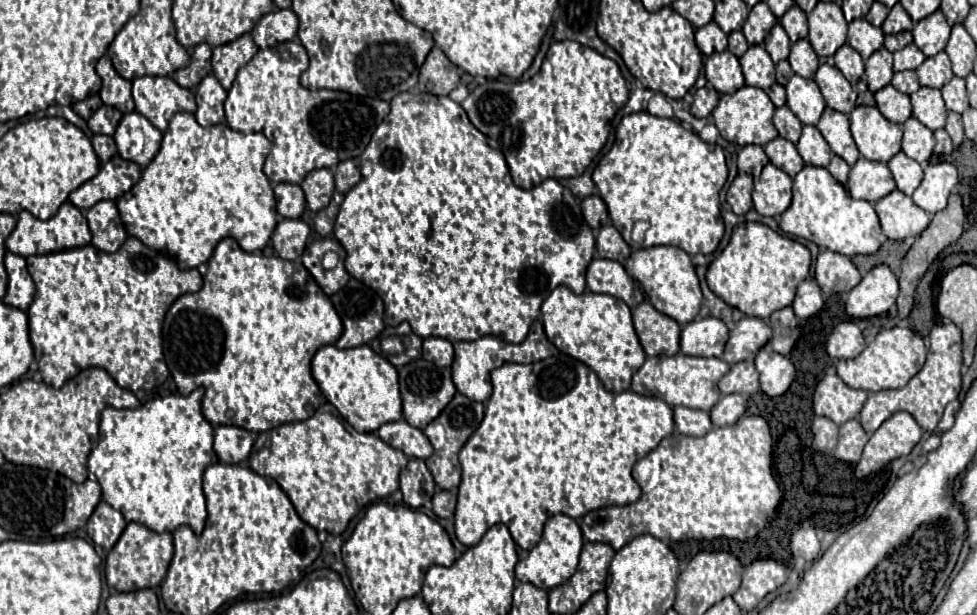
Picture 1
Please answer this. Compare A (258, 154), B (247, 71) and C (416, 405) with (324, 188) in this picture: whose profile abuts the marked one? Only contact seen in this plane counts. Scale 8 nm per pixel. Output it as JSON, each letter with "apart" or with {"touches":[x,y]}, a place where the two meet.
{"A":"apart","B":{"touches":[314,170]},"C":"apart"}

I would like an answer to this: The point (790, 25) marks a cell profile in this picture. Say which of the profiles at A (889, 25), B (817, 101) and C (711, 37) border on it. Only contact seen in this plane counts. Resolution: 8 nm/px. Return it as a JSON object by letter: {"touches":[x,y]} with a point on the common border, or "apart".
{"A":"apart","B":"apart","C":"apart"}

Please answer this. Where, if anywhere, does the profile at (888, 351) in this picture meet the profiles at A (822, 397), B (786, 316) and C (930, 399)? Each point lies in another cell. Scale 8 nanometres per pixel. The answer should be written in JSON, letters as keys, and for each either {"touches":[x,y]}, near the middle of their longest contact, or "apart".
{"A":{"touches":[848,384]},"B":"apart","C":{"touches":[901,387]}}

